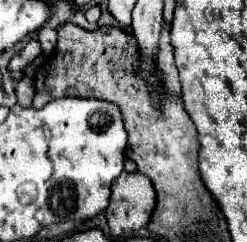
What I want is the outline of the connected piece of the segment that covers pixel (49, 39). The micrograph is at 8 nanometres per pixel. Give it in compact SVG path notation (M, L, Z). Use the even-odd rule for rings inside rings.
M41 27L37 31L37 39L43 47L43 53L51 53L55 51L55 45L57 45L57 31L51 29L51 27Z

